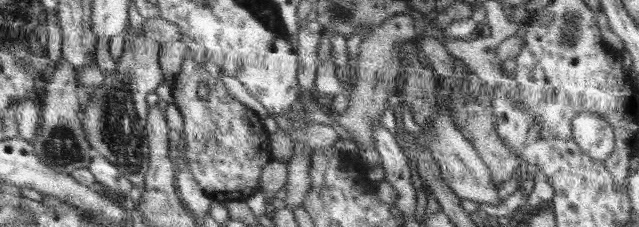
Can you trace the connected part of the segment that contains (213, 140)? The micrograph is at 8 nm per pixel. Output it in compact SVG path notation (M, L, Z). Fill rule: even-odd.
M187 57L182 64L180 72L176 75L174 84L171 86L174 104L178 107L182 116L184 128L181 132L182 139L186 141L186 158L188 158L188 167L192 169L194 180L200 185L205 197L211 201L228 202L232 200L246 201L248 197L260 192L260 173L262 167L268 164L268 134L262 128L262 120L258 118L256 112L252 112L246 105L240 104L236 98L228 94L221 80L210 76L201 64L194 62ZM203 82L208 87L208 95L205 97L198 95L198 87Z

